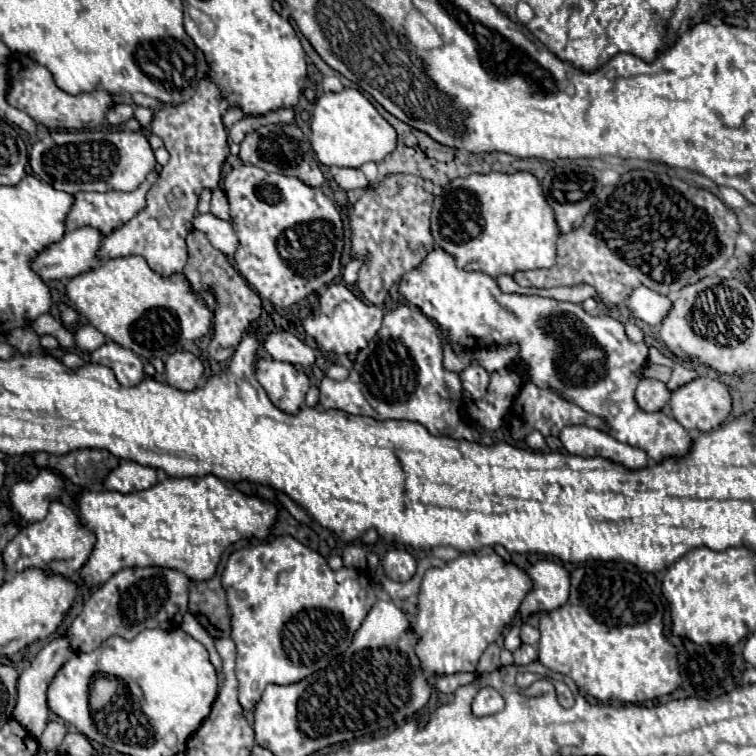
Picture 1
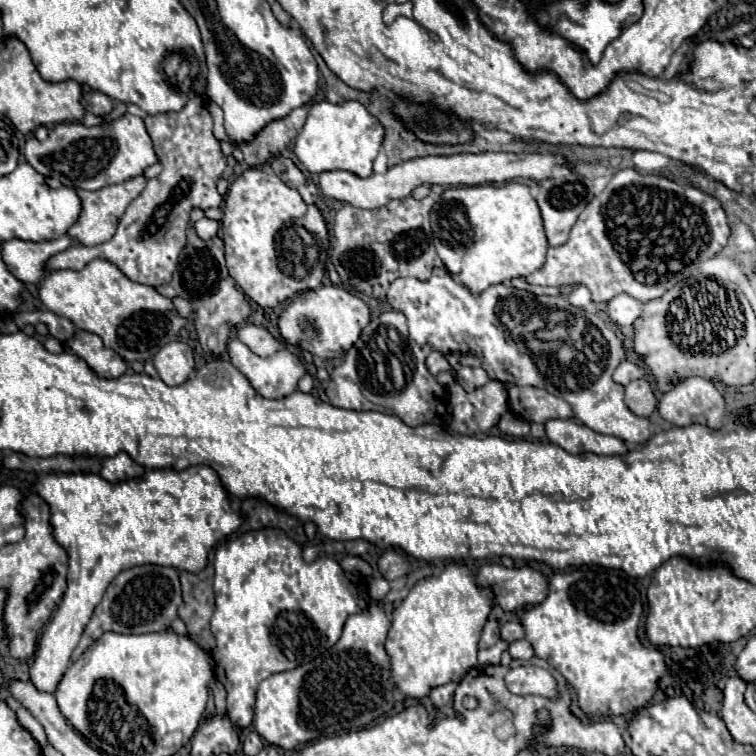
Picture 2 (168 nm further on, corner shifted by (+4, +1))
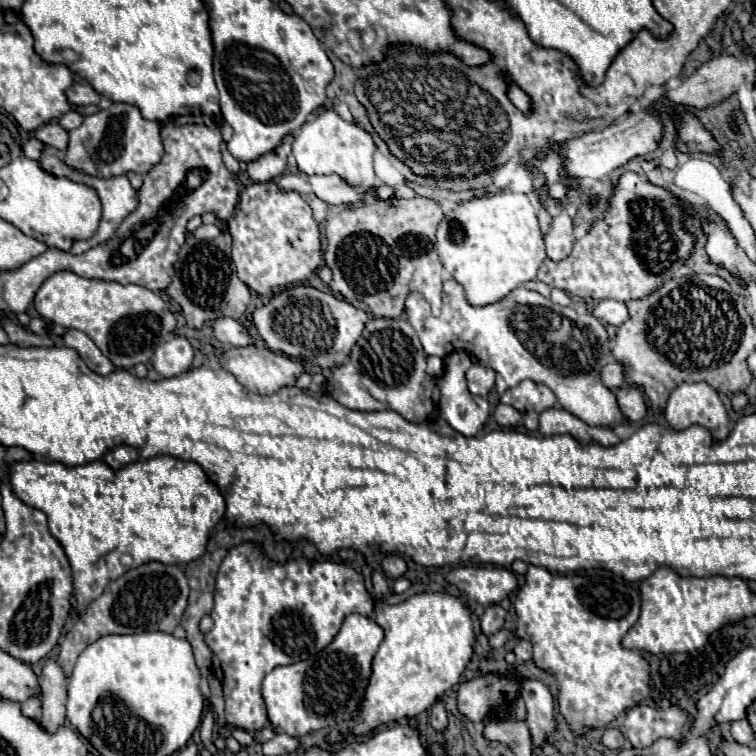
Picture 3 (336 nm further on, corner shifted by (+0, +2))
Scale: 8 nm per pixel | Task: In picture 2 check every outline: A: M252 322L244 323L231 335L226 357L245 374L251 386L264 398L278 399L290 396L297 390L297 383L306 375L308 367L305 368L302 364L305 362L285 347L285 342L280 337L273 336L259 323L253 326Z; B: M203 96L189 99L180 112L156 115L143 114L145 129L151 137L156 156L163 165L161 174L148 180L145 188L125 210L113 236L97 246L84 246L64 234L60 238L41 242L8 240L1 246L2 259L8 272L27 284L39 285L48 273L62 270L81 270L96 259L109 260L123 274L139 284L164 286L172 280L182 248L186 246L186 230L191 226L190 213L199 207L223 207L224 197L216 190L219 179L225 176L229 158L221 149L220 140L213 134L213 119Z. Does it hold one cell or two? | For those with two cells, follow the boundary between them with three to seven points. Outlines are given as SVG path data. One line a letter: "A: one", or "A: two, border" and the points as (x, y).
A: two, border (234, 334), (242, 343), (258, 355), (272, 355), (276, 351), (285, 348)
B: two, border (76, 243), (55, 254), (45, 264), (48, 272)

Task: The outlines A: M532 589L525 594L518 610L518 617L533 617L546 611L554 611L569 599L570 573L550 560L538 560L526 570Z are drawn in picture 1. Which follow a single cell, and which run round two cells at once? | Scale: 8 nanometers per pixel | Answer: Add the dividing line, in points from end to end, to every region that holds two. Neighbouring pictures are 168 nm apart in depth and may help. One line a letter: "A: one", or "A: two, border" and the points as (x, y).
A: one

